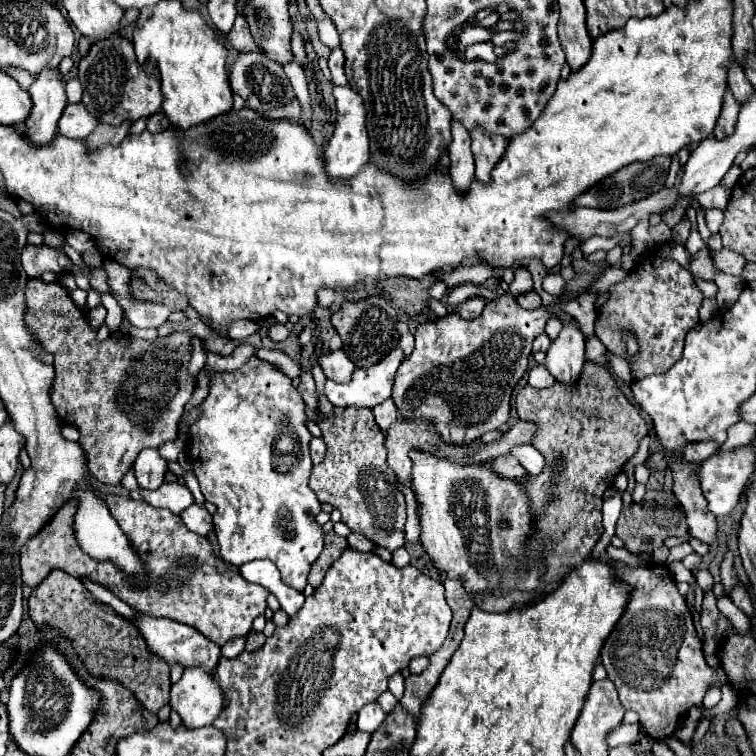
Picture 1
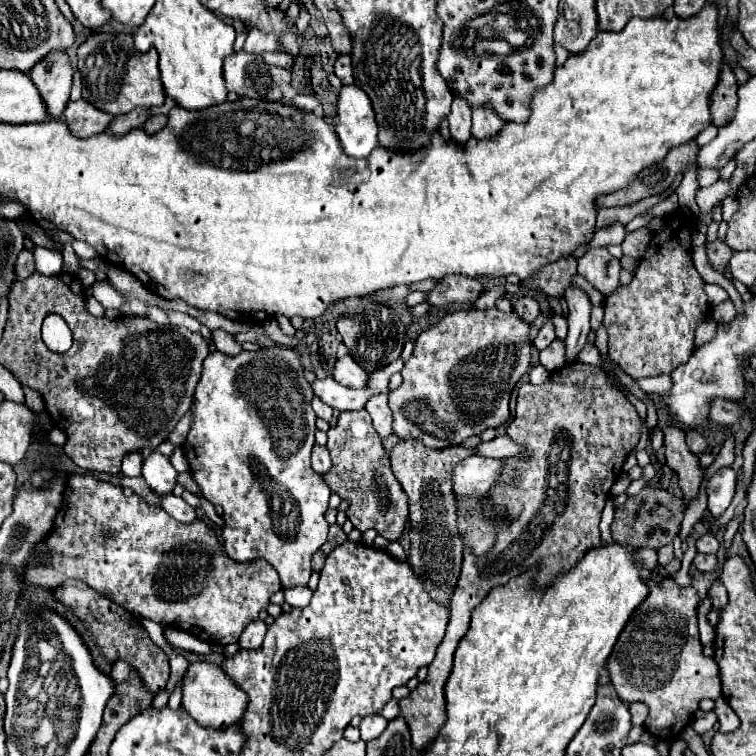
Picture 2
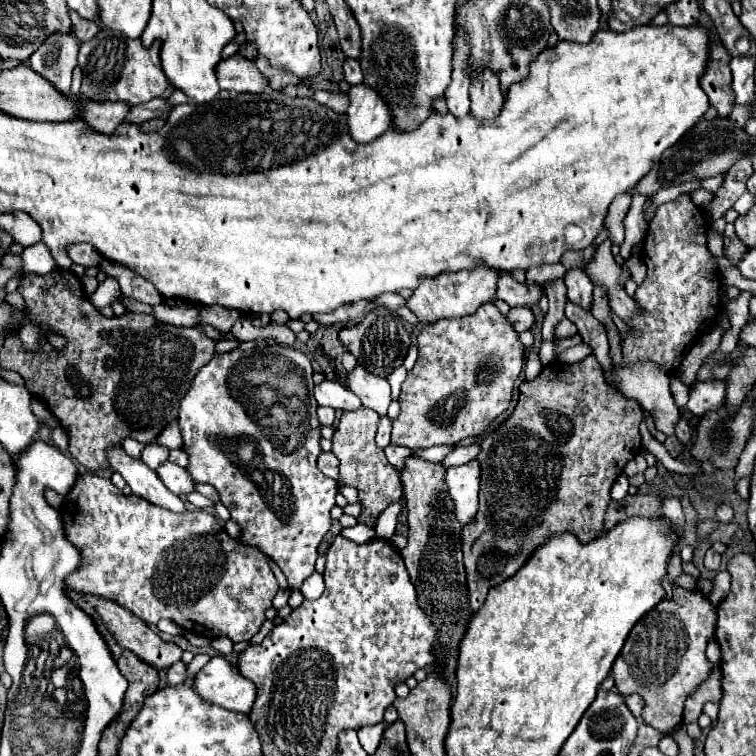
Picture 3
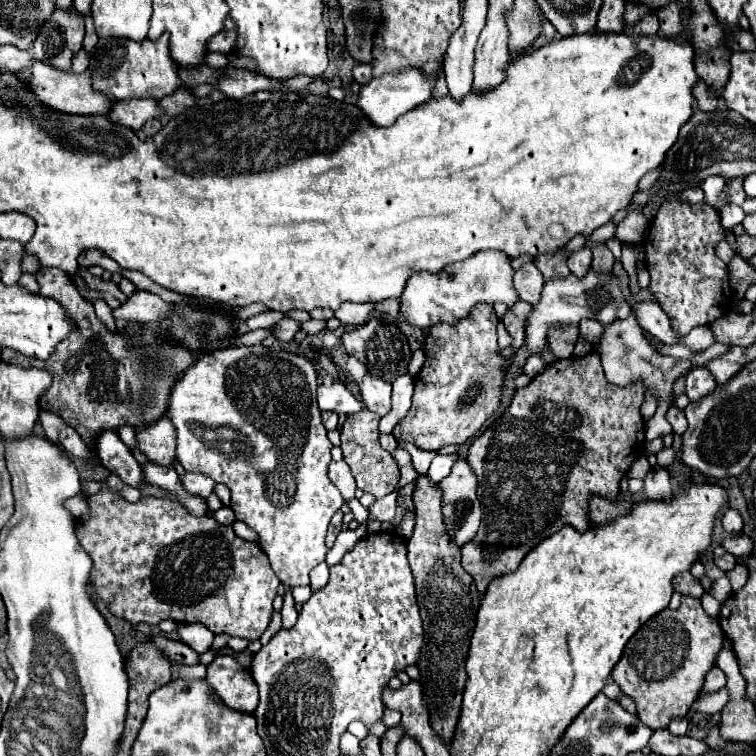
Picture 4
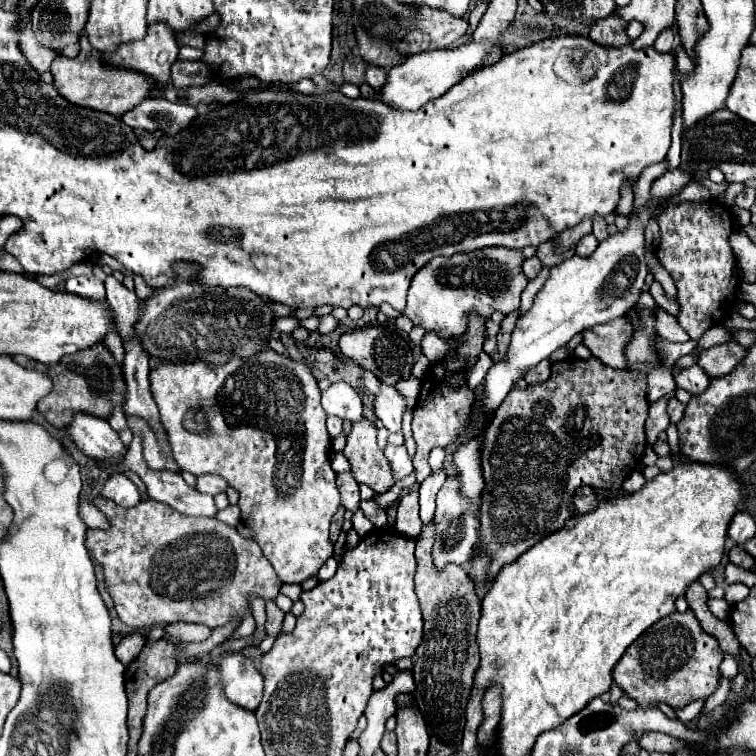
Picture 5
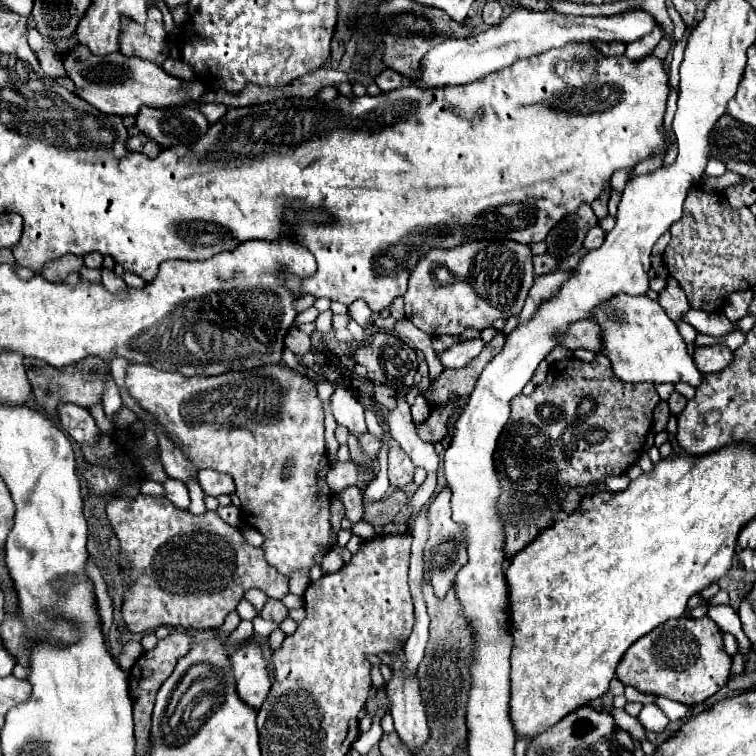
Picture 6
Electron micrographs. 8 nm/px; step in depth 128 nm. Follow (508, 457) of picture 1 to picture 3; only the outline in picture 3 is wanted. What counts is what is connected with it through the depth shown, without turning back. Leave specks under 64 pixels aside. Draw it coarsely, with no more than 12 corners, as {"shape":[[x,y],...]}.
{"shape":[[480,462],[446,472],[456,518],[464,526],[478,510]]}

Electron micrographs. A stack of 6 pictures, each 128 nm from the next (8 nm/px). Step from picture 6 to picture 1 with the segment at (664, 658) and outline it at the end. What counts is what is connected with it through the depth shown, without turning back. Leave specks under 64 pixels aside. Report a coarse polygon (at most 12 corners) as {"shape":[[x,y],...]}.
{"shape":[[664,564],[632,588],[600,650],[650,738],[718,682]]}

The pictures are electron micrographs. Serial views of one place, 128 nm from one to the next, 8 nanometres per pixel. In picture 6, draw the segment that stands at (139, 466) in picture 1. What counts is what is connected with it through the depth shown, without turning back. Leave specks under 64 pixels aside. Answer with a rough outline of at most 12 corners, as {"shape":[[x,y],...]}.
{"shape":[[200,470],[198,482],[208,496],[232,494],[234,480],[216,470]]}

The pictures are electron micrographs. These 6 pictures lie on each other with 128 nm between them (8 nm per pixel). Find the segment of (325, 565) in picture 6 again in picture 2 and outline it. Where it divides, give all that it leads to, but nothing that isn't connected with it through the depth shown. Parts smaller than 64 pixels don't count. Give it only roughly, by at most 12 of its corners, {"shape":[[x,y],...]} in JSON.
{"shape":[[306,586],[282,588],[286,604],[308,606],[312,590]]}

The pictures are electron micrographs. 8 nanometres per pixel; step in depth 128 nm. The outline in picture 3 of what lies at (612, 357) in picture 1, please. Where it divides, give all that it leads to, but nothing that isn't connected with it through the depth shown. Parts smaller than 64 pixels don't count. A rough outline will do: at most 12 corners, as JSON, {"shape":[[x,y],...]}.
{"shape":[[670,376],[670,390],[678,408],[688,402],[688,386]]}

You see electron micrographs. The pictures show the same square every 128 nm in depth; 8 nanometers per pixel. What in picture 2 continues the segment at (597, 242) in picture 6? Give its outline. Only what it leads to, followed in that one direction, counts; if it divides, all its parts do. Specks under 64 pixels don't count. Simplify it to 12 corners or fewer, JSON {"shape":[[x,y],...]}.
{"shape":[[568,288],[566,360],[574,362],[590,332],[592,302],[584,290]]}

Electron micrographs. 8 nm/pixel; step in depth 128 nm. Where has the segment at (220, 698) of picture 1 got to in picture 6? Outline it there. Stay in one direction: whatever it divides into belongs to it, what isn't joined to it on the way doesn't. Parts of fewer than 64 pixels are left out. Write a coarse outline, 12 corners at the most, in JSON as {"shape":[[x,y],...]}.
{"shape":[[256,642],[232,656],[236,692],[254,710],[272,684]]}

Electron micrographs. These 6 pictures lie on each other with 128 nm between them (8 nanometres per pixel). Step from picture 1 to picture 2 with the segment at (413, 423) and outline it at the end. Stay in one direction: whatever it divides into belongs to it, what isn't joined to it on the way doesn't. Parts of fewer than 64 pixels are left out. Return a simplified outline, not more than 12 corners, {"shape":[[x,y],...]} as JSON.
{"shape":[[398,440],[390,466],[408,496],[410,556],[448,604],[462,564],[456,464],[476,448]]}

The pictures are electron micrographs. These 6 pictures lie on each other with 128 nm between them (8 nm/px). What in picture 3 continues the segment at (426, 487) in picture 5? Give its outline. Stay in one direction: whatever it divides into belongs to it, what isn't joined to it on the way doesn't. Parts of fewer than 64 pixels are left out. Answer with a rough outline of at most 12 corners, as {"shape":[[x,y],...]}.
{"shape":[[480,444],[458,446],[442,464],[466,464],[480,454]]}

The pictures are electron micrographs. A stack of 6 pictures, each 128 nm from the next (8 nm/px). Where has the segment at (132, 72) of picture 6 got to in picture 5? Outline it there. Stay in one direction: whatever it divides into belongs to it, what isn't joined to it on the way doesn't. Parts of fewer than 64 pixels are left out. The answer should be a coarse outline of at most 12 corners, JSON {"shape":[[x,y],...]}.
{"shape":[[84,34],[50,66],[70,104],[122,116],[152,96],[148,80],[108,72]]}

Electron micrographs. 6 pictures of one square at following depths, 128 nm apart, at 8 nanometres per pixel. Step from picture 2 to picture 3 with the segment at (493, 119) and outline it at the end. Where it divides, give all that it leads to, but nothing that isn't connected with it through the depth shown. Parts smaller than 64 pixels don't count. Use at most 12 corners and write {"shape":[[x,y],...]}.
{"shape":[[492,72],[470,86],[472,116],[492,120],[504,94]]}

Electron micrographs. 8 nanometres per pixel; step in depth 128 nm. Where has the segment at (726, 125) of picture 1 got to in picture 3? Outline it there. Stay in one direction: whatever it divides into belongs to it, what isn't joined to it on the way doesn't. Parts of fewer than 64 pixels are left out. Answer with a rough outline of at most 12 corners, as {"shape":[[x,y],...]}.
{"shape":[[714,42],[700,84],[718,116],[734,108],[730,54]]}

